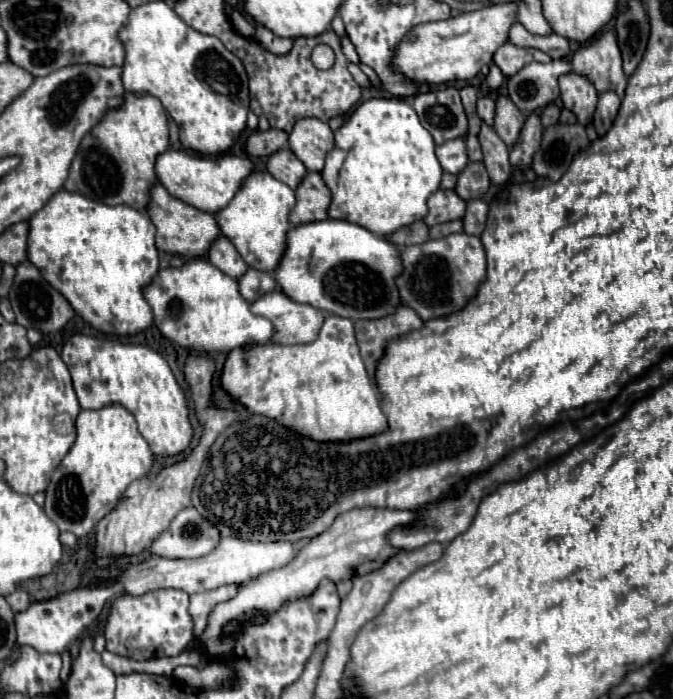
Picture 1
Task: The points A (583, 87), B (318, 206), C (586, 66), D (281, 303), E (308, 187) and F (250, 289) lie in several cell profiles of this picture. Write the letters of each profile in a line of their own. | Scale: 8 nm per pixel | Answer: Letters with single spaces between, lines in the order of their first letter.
A
B E
C
D
F

